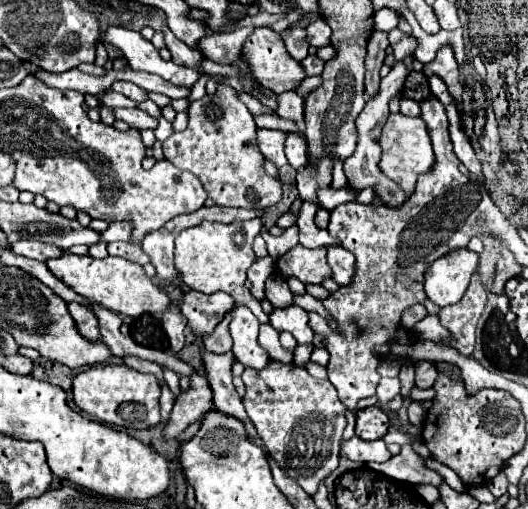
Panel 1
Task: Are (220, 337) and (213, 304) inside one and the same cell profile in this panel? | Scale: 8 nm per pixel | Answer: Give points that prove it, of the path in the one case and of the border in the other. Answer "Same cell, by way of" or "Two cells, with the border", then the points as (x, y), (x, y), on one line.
Two cells, with the border (202, 343), (205, 337), (209, 337), (215, 330), (215, 327), (221, 323), (223, 317), (232, 310)

